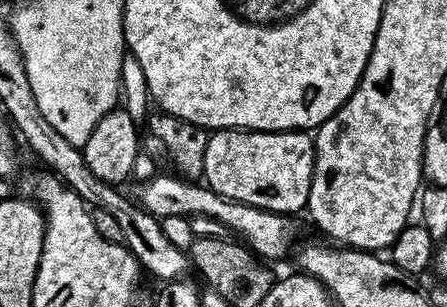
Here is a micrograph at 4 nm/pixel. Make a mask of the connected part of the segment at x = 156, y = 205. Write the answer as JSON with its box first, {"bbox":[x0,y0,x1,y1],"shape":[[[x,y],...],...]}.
{"bbox":[136,174,299,261],"shape":[[[156,174],[150,180],[141,181],[139,188],[142,189],[139,190],[138,196],[136,195],[136,200],[144,211],[151,212],[153,216],[159,218],[203,216],[206,220],[215,220],[216,223],[231,228],[235,232],[231,233],[263,261],[282,260],[290,251],[291,255],[299,243],[298,224],[294,221],[297,219],[293,215],[269,212],[263,208],[248,206],[244,202],[229,200],[216,195],[205,183],[191,182],[178,174],[172,176]]]}

